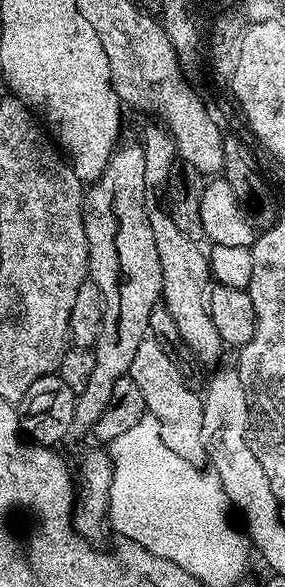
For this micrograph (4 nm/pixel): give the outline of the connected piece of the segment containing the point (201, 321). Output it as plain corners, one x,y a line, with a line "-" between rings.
150,207
149,221
151,234
155,238
155,251
159,253
159,266
163,270
161,300
165,308
171,310
171,318
175,318
175,326
179,326
179,334
183,342
187,342
194,357
202,365
213,363
216,365
218,363
216,360
223,351
223,345
207,303
207,289
211,284
211,275
206,249
201,244
191,242
187,234
181,233
179,226
175,226
175,222
164,207

